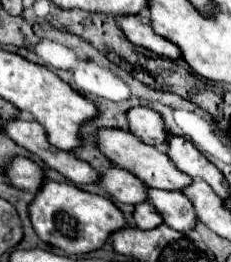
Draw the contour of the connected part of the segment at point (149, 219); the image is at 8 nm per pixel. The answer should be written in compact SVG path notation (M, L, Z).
M150 202L136 206L134 220L136 220L136 226L140 230L150 230L150 228L156 228L156 226L160 226L164 222L162 216L158 216L158 210Z

